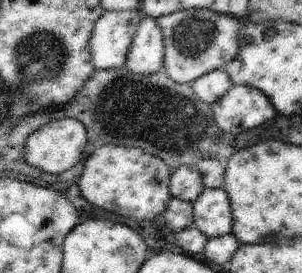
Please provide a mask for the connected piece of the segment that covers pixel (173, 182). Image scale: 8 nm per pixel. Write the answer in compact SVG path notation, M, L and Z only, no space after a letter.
M182 165L170 176L170 194L183 201L193 203L205 187L196 165Z

